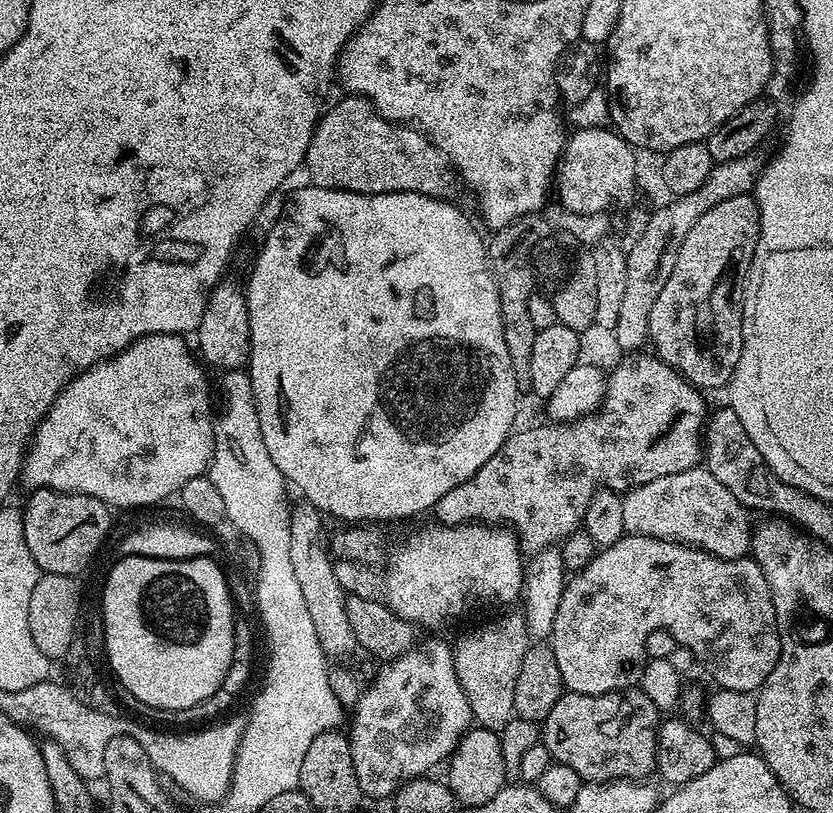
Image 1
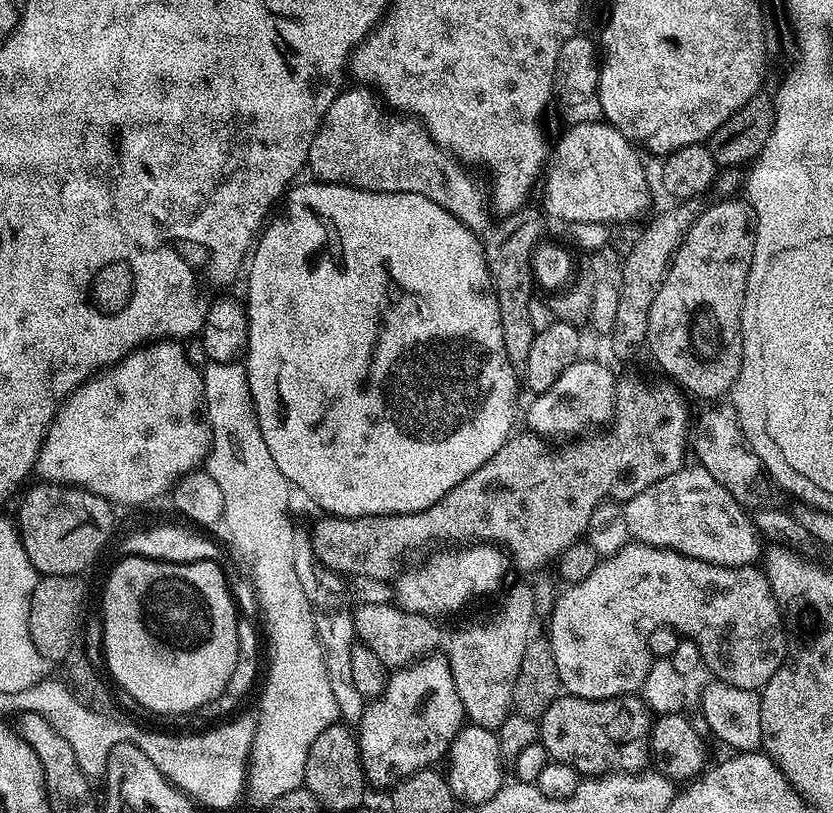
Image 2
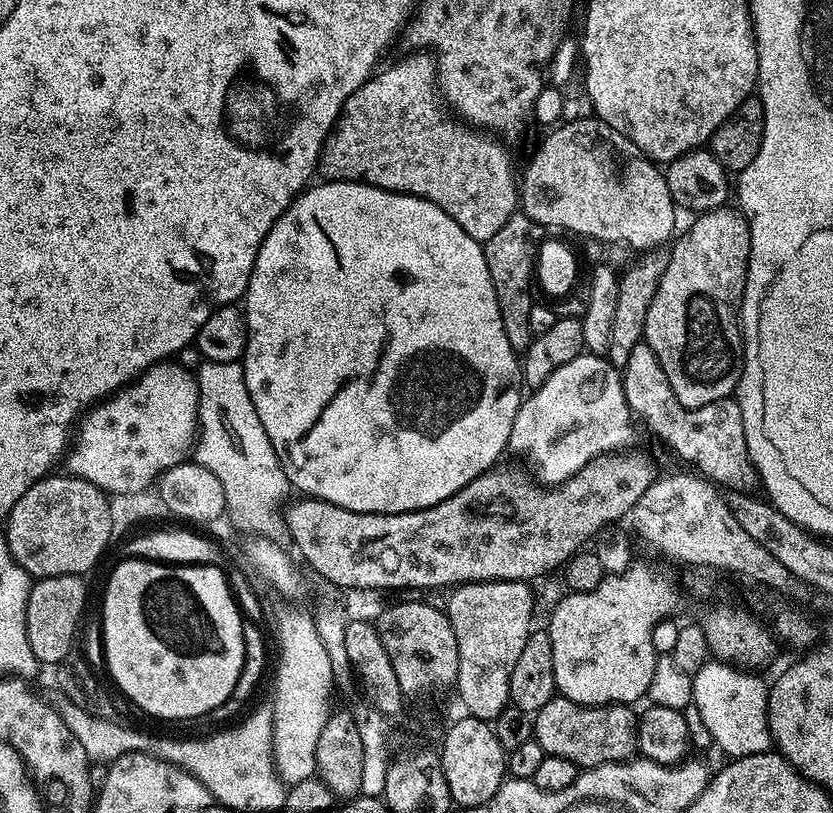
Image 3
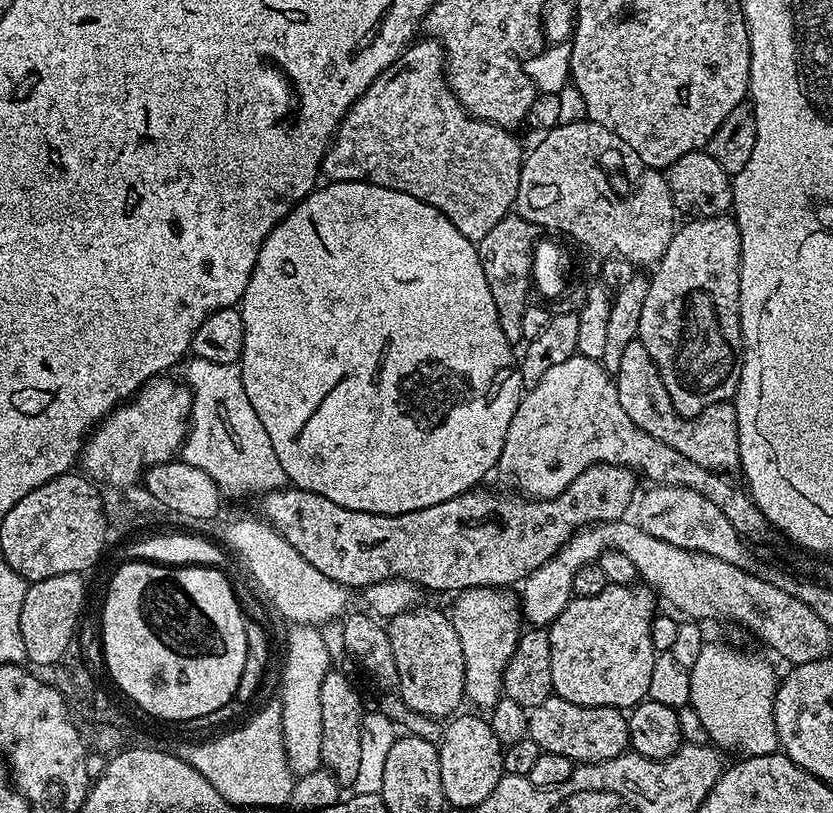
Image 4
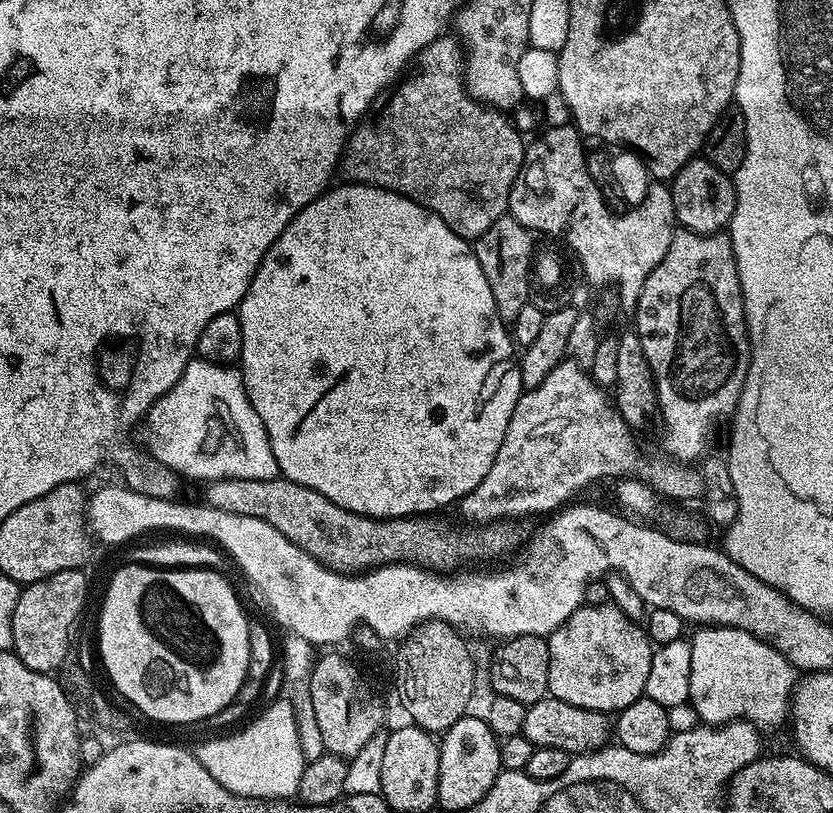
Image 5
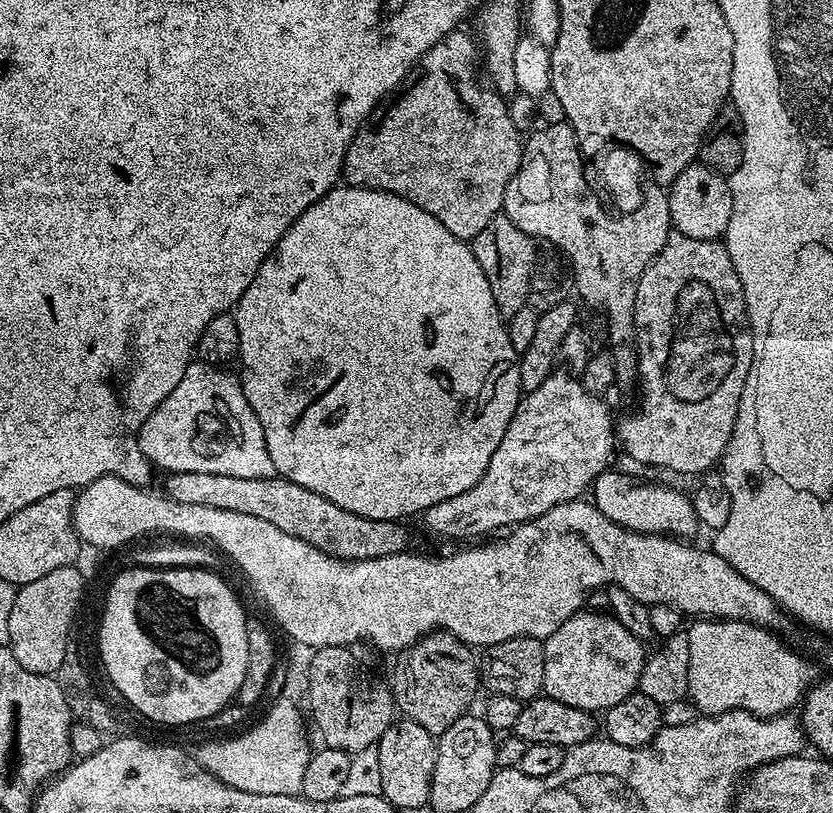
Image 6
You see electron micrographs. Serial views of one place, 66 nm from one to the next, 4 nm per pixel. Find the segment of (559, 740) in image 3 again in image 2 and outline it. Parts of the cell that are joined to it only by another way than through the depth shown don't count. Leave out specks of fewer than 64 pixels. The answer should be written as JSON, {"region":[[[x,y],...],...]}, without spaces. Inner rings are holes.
{"region":[[[561,694],[539,717],[538,740],[546,746],[555,763],[570,766],[588,778],[610,772],[639,773],[650,760],[648,730],[652,721],[648,705],[636,694],[615,696],[609,700]]]}

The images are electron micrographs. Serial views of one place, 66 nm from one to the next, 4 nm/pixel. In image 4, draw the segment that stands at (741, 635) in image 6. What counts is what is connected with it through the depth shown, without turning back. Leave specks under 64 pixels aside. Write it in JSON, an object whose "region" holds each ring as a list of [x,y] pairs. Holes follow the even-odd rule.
{"region":[[[708,644],[690,665],[688,676],[690,703],[717,749],[737,748],[740,754],[750,757],[768,756],[780,748],[772,709],[778,675],[762,657],[735,652],[724,644]]]}

